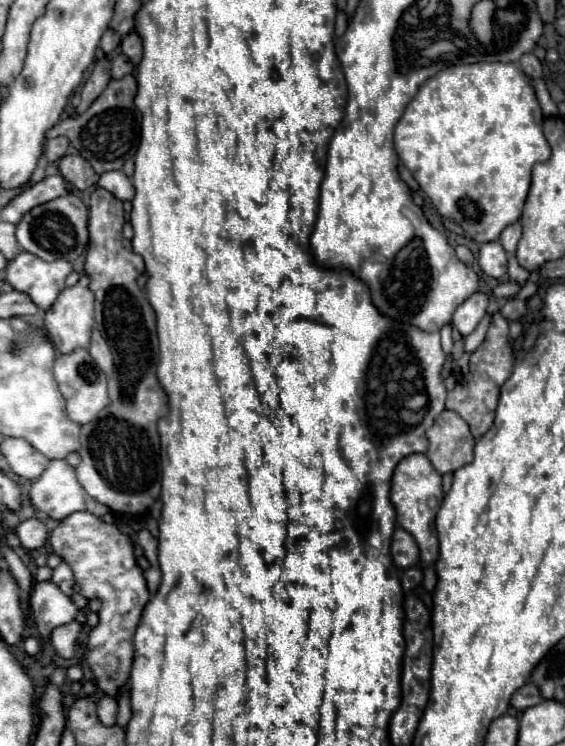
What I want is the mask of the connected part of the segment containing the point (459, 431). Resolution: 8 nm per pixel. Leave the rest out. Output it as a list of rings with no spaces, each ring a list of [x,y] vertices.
[[[442,411],[426,431],[426,439],[426,455],[440,475],[454,473],[458,467],[464,467],[474,459],[474,437],[468,423],[454,411]]]

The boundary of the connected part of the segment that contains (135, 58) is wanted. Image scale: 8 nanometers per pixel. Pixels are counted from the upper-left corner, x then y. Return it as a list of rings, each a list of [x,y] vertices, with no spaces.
[[[132,31],[130,35],[126,35],[120,47],[122,47],[122,53],[130,59],[132,65],[140,63],[140,59],[142,59],[142,41],[138,39],[136,31]]]

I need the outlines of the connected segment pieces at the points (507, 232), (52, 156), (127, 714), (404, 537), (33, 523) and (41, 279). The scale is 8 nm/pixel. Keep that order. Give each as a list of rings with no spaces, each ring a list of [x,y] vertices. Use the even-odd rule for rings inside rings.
[[[512,223],[512,225],[508,225],[504,231],[502,231],[502,235],[500,235],[500,243],[502,243],[502,247],[512,255],[514,251],[516,251],[516,245],[518,245],[518,239],[522,237],[522,225],[520,223]]]
[[[54,137],[46,143],[46,151],[44,151],[44,157],[48,163],[56,163],[58,159],[62,159],[68,151],[68,139],[62,139],[62,137]]]
[[[122,689],[120,697],[118,697],[118,725],[120,727],[126,727],[128,721],[132,717],[132,709],[130,709],[130,697],[128,697],[128,691]]]
[[[402,527],[394,529],[390,555],[392,555],[394,565],[400,567],[400,569],[418,565],[418,555],[420,555],[418,545],[414,543],[414,539],[412,539],[412,535],[408,531],[402,531]]]
[[[26,519],[16,527],[16,533],[20,537],[20,545],[28,551],[36,551],[42,549],[46,539],[48,539],[48,531],[46,525],[40,519]]]
[[[26,251],[18,253],[6,267],[6,281],[26,293],[34,305],[48,311],[64,289],[64,279],[72,273],[72,265],[64,259],[44,261]]]

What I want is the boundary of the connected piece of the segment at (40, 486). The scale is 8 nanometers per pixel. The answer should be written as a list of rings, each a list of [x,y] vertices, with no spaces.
[[[50,461],[48,469],[36,481],[32,481],[30,501],[32,501],[36,511],[42,511],[50,519],[56,519],[56,521],[62,521],[76,511],[88,511],[88,513],[98,515],[98,517],[110,511],[106,505],[102,505],[96,499],[90,499],[90,495],[86,495],[86,491],[82,489],[82,485],[76,479],[74,467],[68,461]]]

